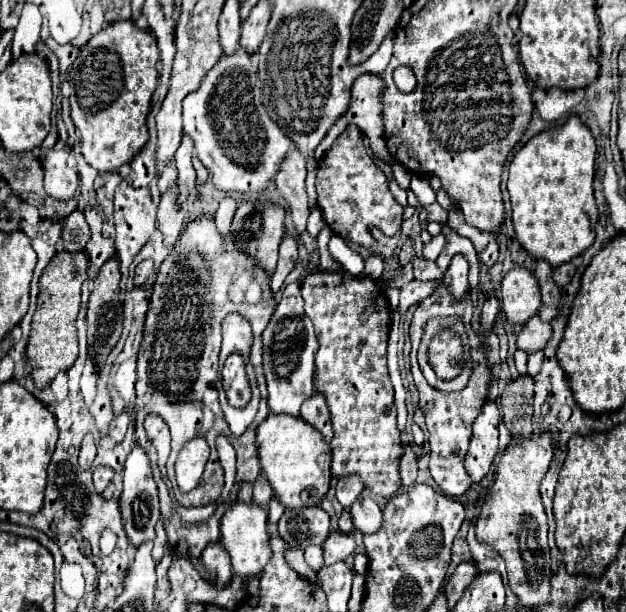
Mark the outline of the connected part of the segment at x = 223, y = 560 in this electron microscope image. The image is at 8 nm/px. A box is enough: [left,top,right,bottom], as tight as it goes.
[199,541,231,589]

